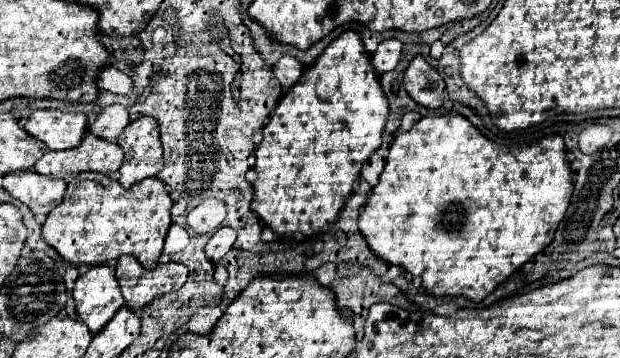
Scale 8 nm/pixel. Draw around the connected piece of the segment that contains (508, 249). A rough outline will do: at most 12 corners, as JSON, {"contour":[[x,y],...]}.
{"contour":[[398,132],[358,228],[430,296],[482,302],[572,196],[560,136]]}

